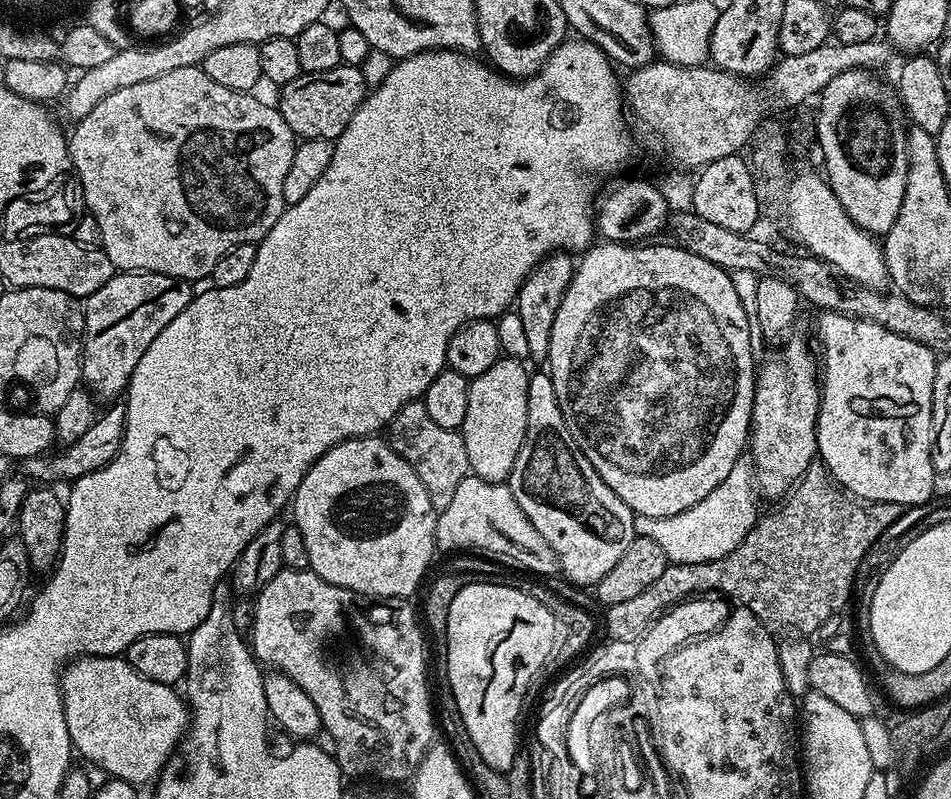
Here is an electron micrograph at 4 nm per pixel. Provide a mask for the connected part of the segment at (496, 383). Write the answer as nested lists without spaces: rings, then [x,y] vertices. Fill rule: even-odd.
[[[501,358],[498,362],[494,362],[494,366],[490,366],[490,370],[486,370],[486,374],[478,374],[471,377],[468,389],[470,390],[470,399],[466,401],[466,418],[462,422],[462,426],[458,429],[460,437],[466,442],[466,458],[468,459],[468,467],[471,475],[482,478],[486,482],[494,482],[495,484],[505,483],[508,475],[514,470],[514,462],[518,458],[518,450],[522,450],[522,442],[526,438],[526,390],[528,389],[529,369],[524,369],[525,365],[519,360],[511,358]]]

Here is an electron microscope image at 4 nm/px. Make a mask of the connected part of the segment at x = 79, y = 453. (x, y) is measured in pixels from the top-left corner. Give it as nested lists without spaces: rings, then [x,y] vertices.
[[[112,402],[107,405],[104,413],[102,411],[95,417],[93,424],[86,434],[78,438],[72,445],[61,447],[54,456],[53,454],[42,456],[31,456],[19,461],[18,468],[29,481],[40,486],[56,486],[59,480],[71,482],[106,466],[120,452],[124,441],[124,427],[126,426],[126,410],[124,404]]]

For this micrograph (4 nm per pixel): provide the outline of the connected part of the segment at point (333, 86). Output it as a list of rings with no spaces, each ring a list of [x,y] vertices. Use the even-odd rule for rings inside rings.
[[[339,64],[334,70],[321,72],[305,72],[294,82],[283,85],[279,89],[278,107],[282,118],[286,118],[286,126],[298,138],[336,141],[350,126],[350,118],[354,118],[354,110],[363,102],[366,85],[359,68],[351,68],[348,64]]]

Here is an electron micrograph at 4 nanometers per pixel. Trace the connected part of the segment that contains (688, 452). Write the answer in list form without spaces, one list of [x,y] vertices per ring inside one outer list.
[[[596,242],[579,257],[576,273],[572,275],[562,306],[558,306],[558,315],[554,317],[554,330],[550,330],[546,371],[554,382],[554,390],[574,442],[578,442],[582,454],[590,458],[602,482],[606,482],[606,486],[610,486],[610,490],[614,490],[614,494],[618,494],[618,498],[622,498],[636,516],[670,518],[702,502],[702,498],[706,498],[706,494],[710,494],[710,490],[714,490],[714,486],[718,486],[718,482],[734,470],[734,462],[745,455],[750,444],[757,369],[754,360],[752,364],[754,351],[750,346],[749,323],[743,310],[746,300],[740,297],[732,281],[735,279],[714,262],[706,262],[706,258],[698,258],[698,254],[690,254],[690,250],[675,243],[656,243],[660,242],[648,242],[643,246]]]

